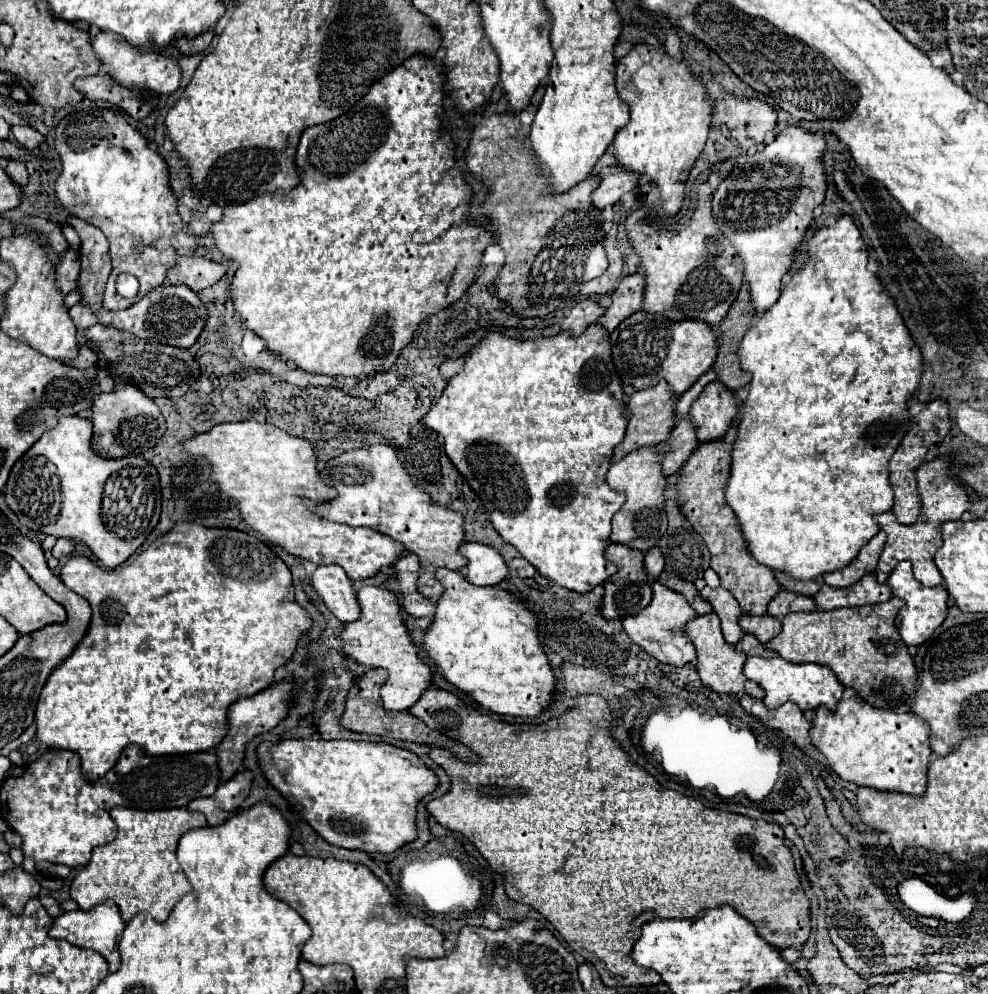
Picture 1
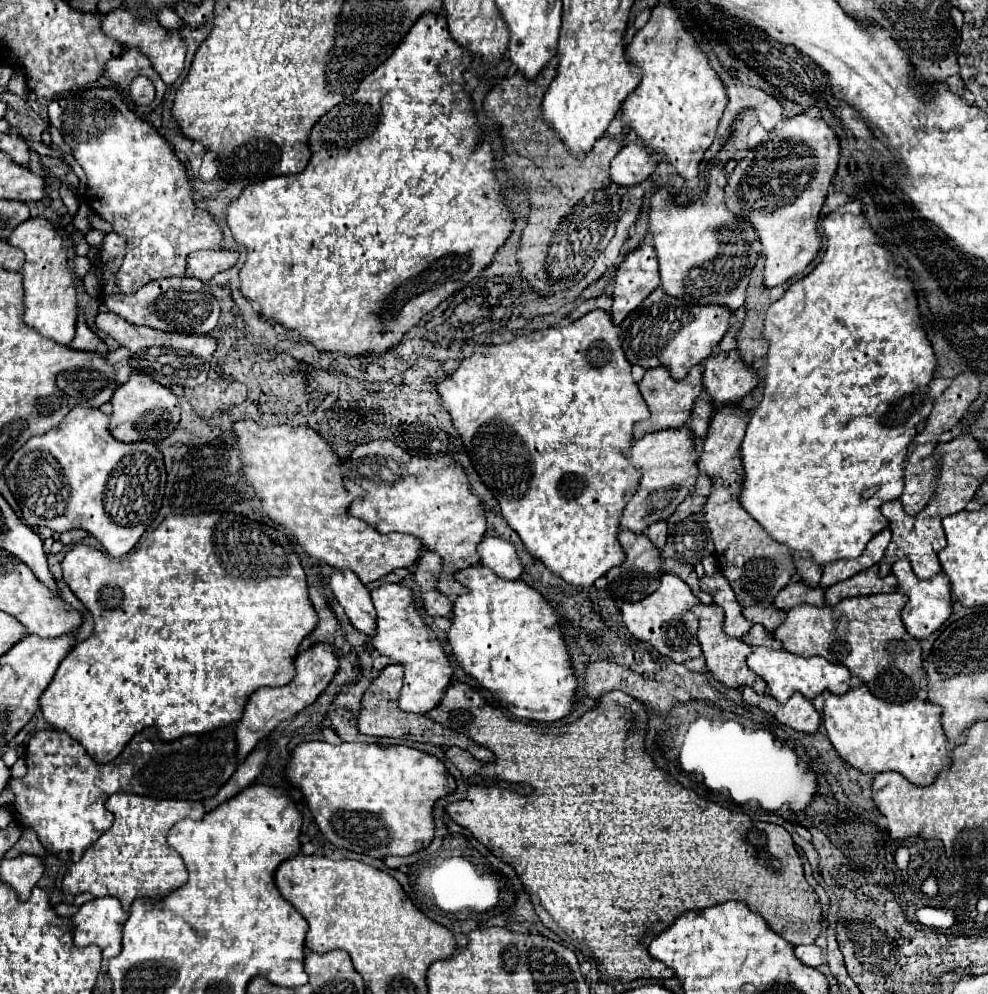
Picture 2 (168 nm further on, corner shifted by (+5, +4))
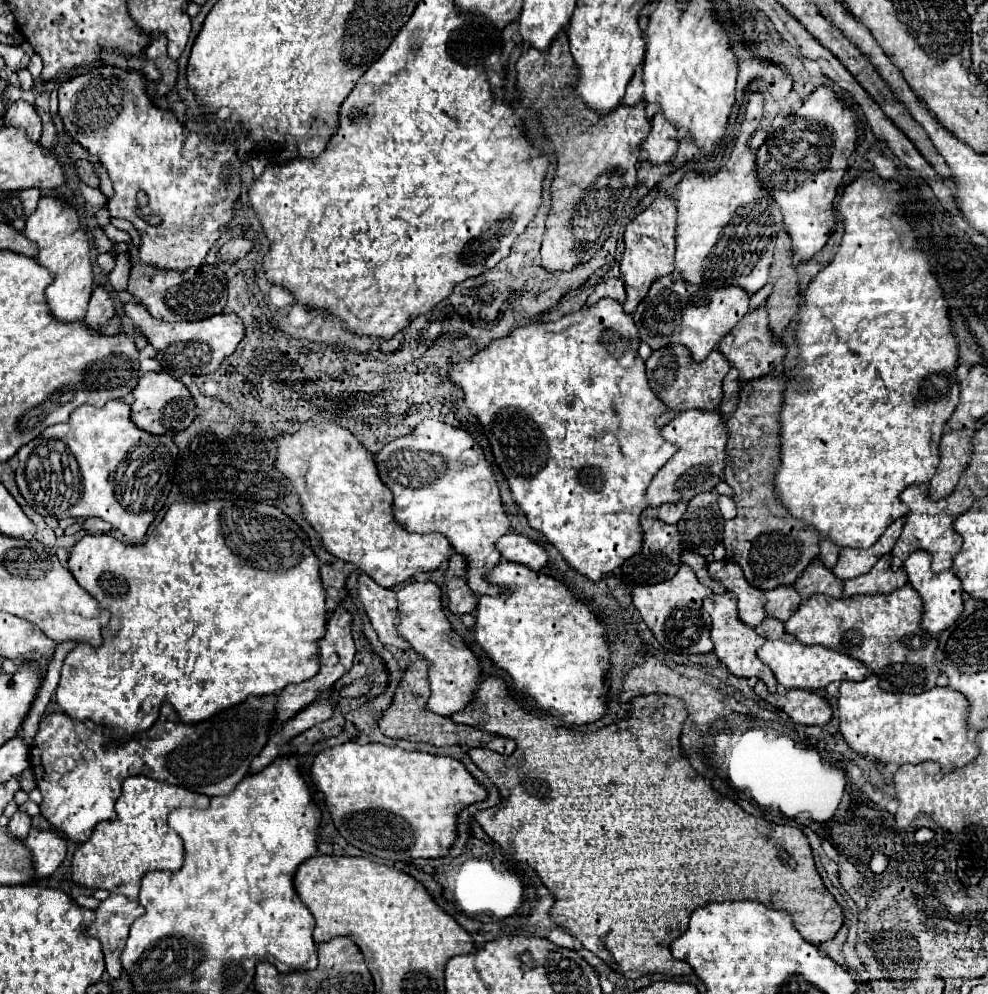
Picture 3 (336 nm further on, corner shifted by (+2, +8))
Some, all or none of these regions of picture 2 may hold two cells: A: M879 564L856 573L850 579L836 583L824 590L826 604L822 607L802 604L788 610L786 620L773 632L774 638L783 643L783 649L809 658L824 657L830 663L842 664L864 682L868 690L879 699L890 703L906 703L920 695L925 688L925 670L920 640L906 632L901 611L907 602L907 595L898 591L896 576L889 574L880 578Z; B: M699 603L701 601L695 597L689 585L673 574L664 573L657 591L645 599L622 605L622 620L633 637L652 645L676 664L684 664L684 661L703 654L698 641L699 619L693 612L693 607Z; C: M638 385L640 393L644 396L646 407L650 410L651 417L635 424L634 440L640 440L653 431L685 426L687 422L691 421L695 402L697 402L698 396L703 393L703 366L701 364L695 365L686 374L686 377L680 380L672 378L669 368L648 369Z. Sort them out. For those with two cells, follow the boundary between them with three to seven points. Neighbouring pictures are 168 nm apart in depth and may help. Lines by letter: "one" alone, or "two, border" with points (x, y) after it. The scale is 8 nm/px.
A: two, border (896, 590), (891, 593), (851, 596), (843, 598), (833, 605), (826, 604)
B: one
C: one

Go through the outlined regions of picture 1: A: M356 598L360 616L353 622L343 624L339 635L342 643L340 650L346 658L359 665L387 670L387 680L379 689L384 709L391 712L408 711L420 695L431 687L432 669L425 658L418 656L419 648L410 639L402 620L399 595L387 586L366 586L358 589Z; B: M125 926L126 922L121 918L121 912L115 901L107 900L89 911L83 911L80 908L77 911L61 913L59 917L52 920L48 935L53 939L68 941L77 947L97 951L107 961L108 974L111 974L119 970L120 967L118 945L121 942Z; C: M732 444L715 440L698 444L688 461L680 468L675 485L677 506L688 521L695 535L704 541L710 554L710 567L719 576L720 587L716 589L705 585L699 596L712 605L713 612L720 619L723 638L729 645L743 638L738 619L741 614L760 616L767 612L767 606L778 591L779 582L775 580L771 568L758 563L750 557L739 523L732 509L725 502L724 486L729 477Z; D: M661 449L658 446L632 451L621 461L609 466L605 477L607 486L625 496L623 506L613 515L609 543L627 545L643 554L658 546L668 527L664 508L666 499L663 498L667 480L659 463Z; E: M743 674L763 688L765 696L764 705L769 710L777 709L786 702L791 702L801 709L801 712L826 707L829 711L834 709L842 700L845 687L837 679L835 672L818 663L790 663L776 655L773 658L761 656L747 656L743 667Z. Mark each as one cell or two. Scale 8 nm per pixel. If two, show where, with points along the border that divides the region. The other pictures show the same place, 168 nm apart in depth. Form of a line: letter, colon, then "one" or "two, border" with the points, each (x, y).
A: one
B: one
C: two, border (720, 586), (725, 588), (734, 598), (741, 613)
D: one
E: one

